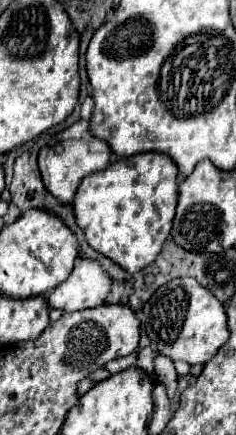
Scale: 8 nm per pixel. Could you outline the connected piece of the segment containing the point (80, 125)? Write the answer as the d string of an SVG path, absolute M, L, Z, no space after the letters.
M81 119L77 123L73 123L71 127L67 127L65 131L57 133L53 143L45 145L39 151L39 171L45 183L45 189L49 193L53 193L61 203L69 203L75 197L75 189L79 187L79 181L93 171L105 169L111 163L111 147L107 145L107 141L101 141L99 137L95 137L89 129L89 121Z

